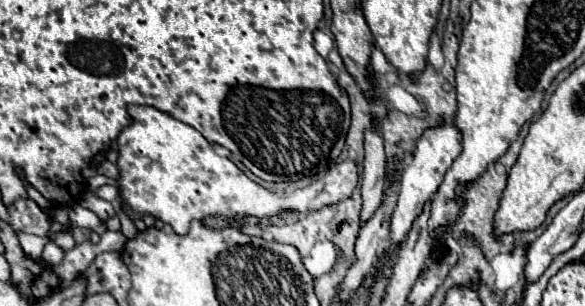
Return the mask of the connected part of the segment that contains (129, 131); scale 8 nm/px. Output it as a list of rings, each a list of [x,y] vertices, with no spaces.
[[[128,105],[128,113],[132,117],[132,125],[128,125],[118,135],[118,147],[120,147],[118,169],[122,175],[118,181],[120,195],[126,205],[130,205],[142,215],[154,215],[156,219],[162,219],[164,223],[172,225],[172,229],[178,235],[188,233],[192,219],[206,219],[208,215],[234,217],[240,213],[240,215],[270,217],[288,209],[316,211],[346,199],[348,195],[352,195],[354,187],[358,185],[358,163],[354,159],[346,159],[332,165],[322,181],[316,181],[316,183],[311,183],[310,177],[304,177],[298,181],[276,183],[272,188],[260,187],[254,181],[250,181],[230,159],[216,155],[214,147],[194,127],[146,105]]]

